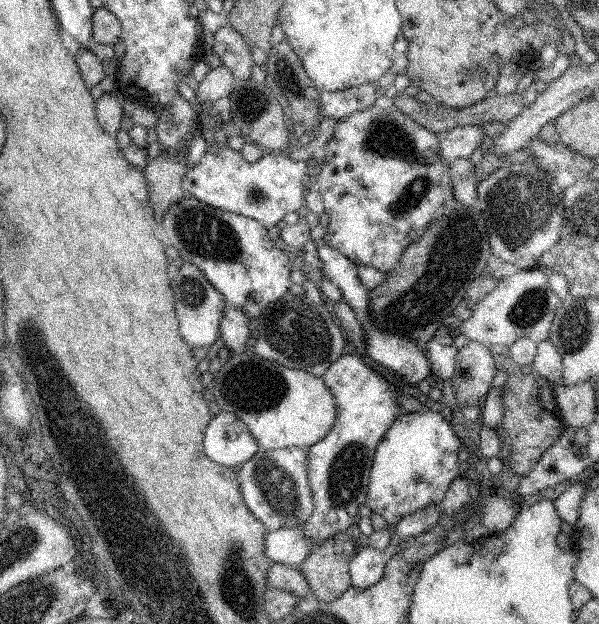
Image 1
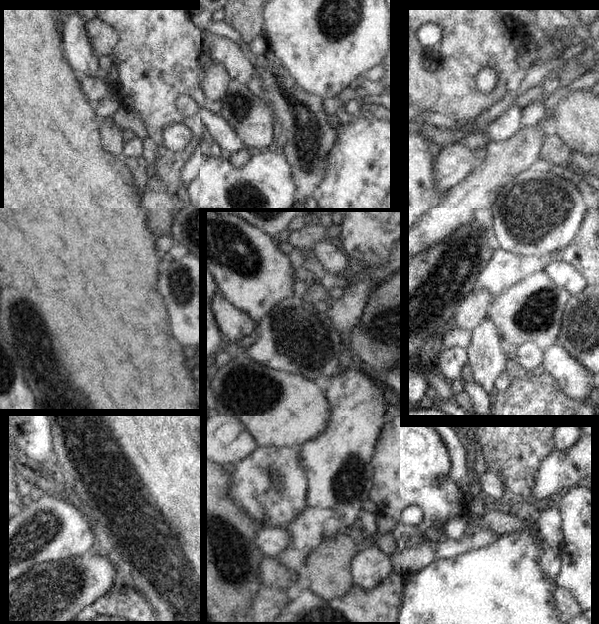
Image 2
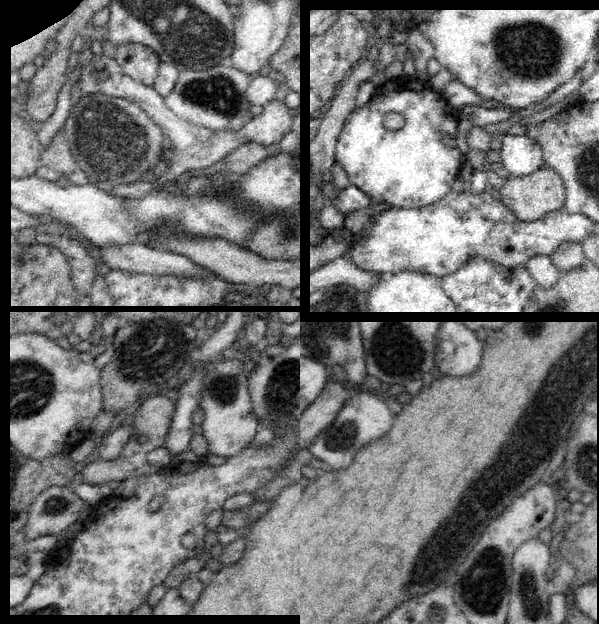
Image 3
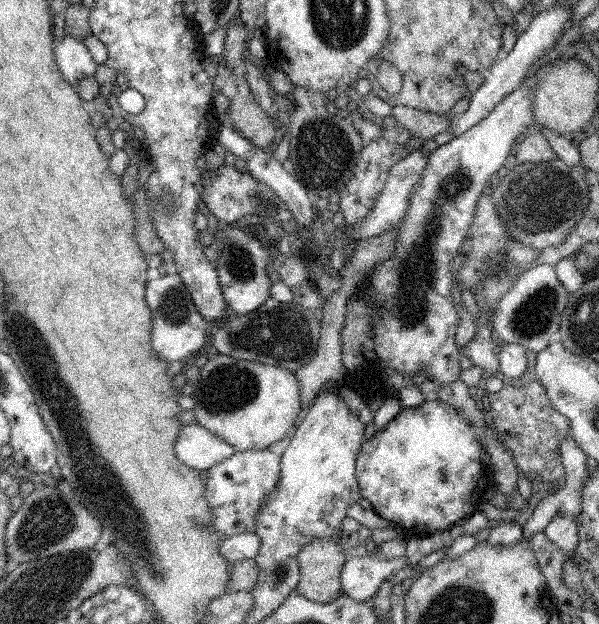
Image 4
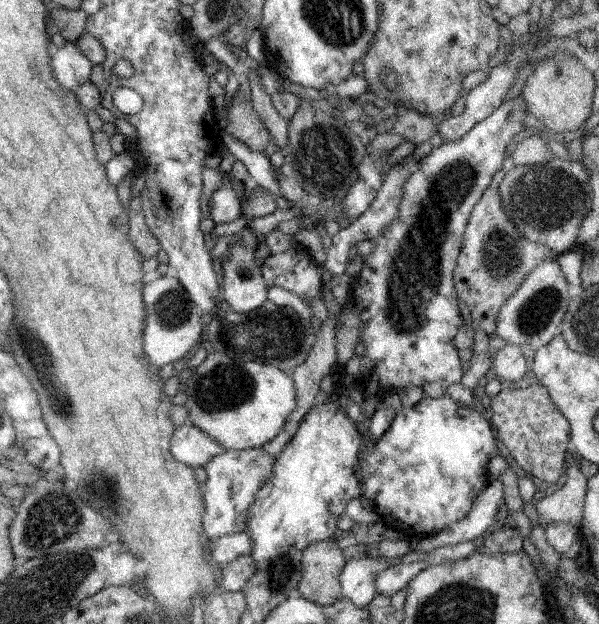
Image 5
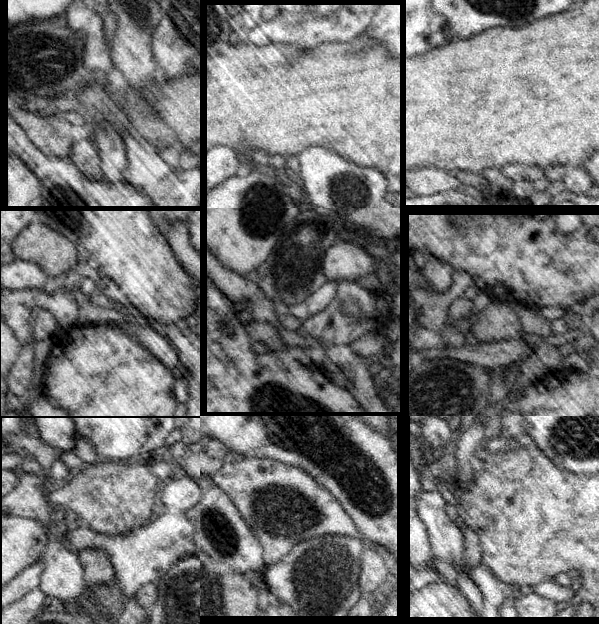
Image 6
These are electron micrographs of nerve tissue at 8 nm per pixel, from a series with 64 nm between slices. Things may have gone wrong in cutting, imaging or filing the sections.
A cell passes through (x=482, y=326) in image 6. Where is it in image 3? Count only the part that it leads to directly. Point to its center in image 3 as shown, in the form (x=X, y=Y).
(x=153, y=422)

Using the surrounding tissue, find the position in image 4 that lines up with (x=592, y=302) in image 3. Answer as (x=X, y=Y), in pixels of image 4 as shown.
(x=198, y=577)

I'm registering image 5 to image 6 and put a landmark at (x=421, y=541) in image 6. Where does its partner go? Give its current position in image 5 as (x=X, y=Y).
(x=486, y=128)

